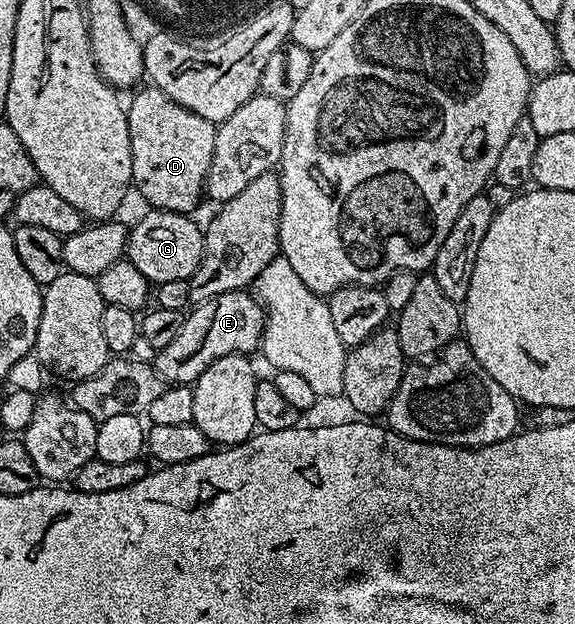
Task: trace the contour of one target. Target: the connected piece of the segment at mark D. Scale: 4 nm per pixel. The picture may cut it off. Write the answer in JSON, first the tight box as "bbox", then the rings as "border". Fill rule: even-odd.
{"bbox":[127,86,217,215],"border":[[[157,86],[137,89],[132,103],[127,103],[132,153],[132,186],[154,210],[169,210],[191,215],[192,209],[205,197],[204,182],[214,156],[217,123],[202,120],[194,112],[182,108]],[[140,90],[140,91],[139,91]]]}

